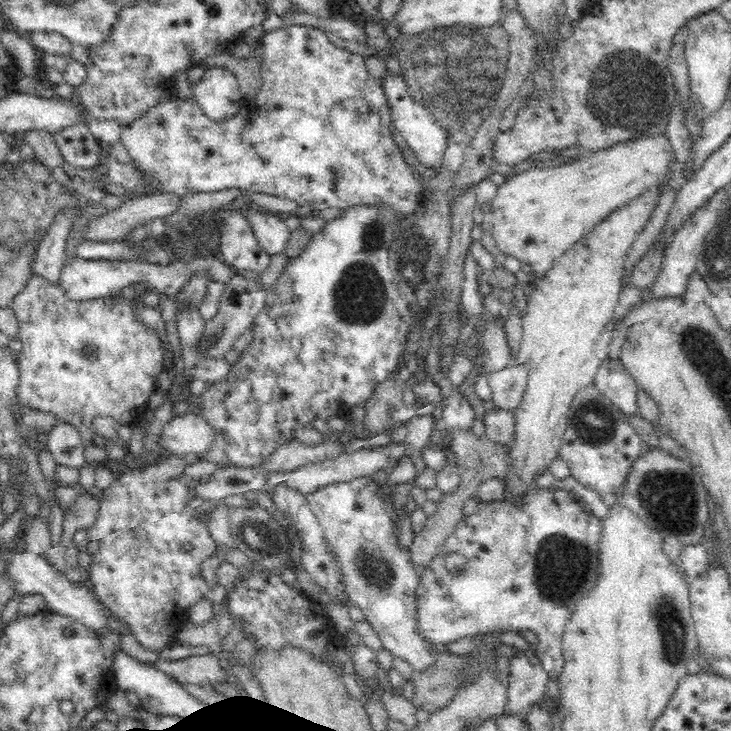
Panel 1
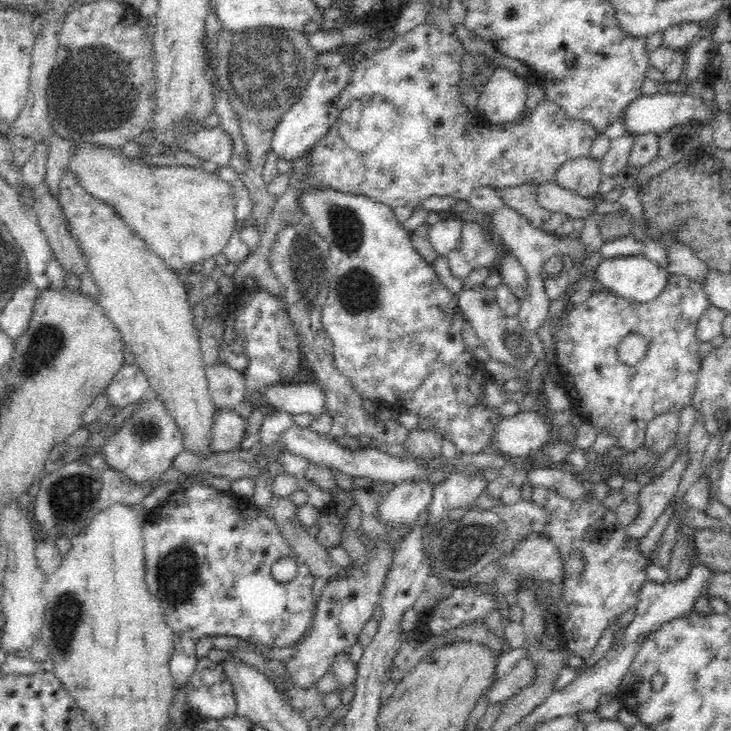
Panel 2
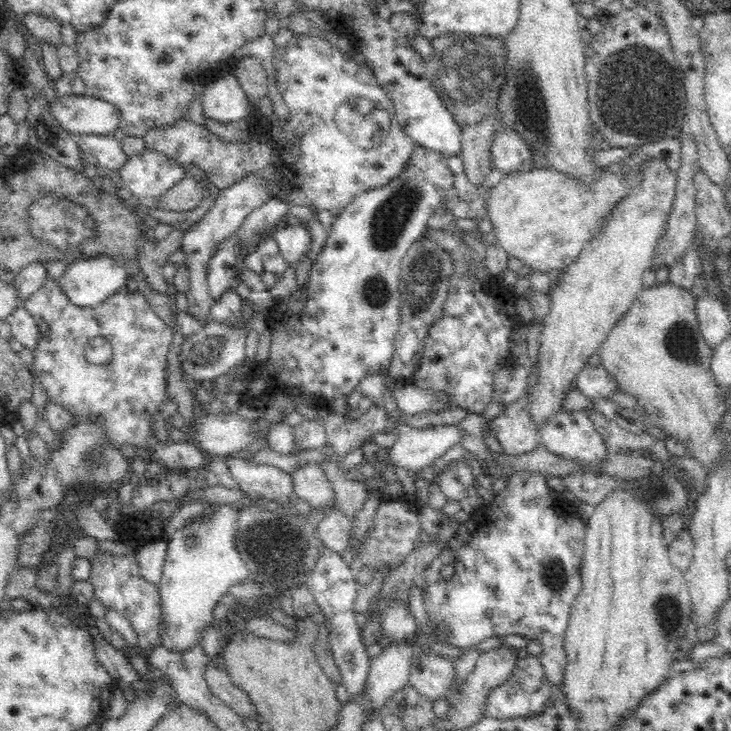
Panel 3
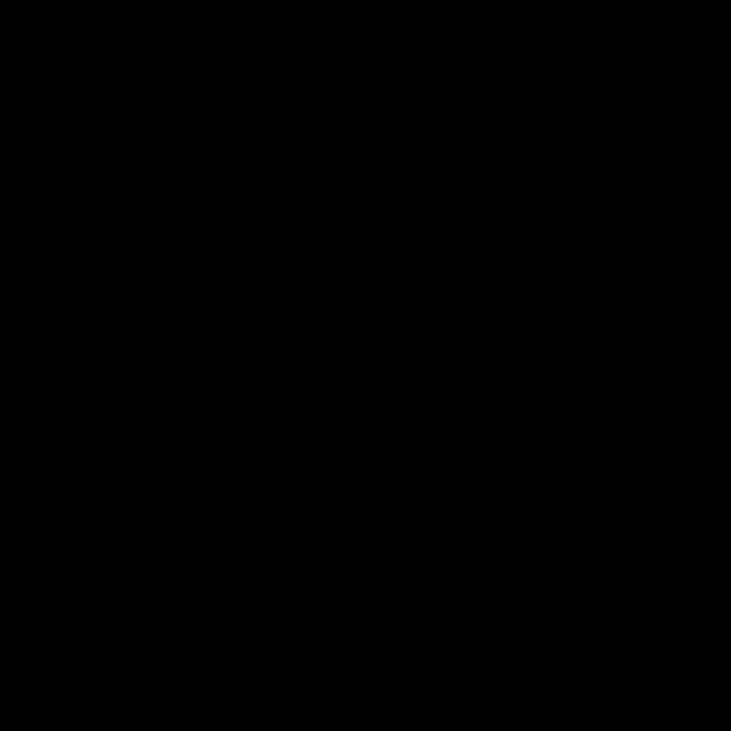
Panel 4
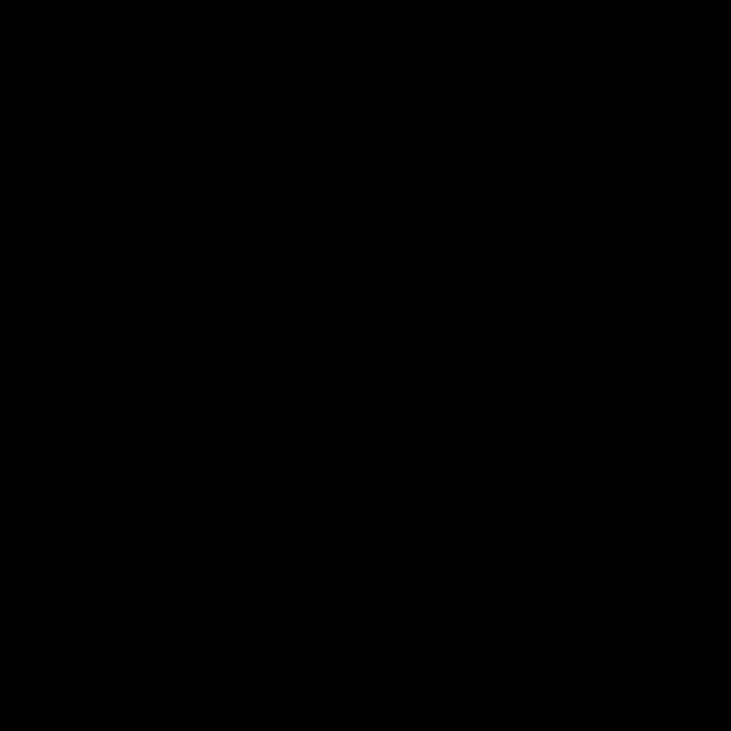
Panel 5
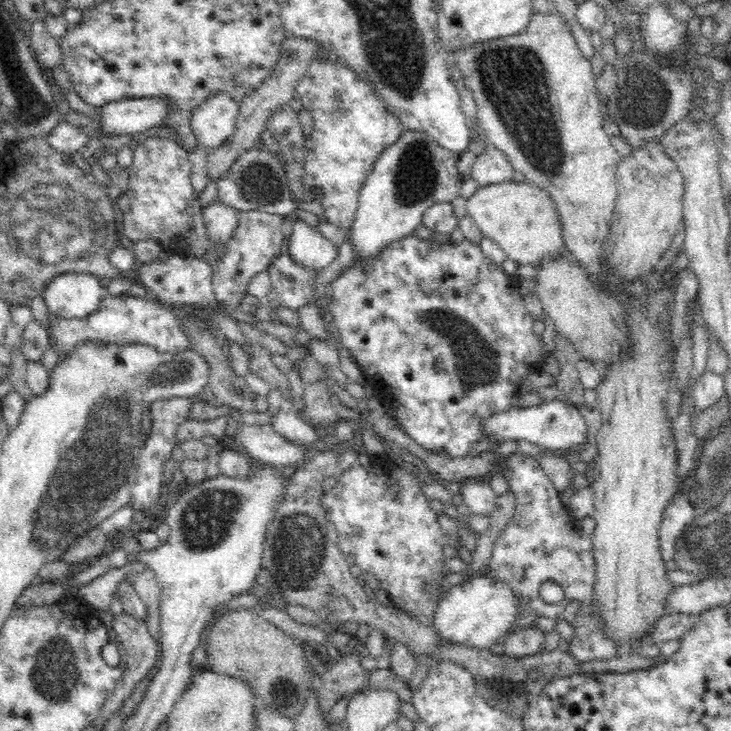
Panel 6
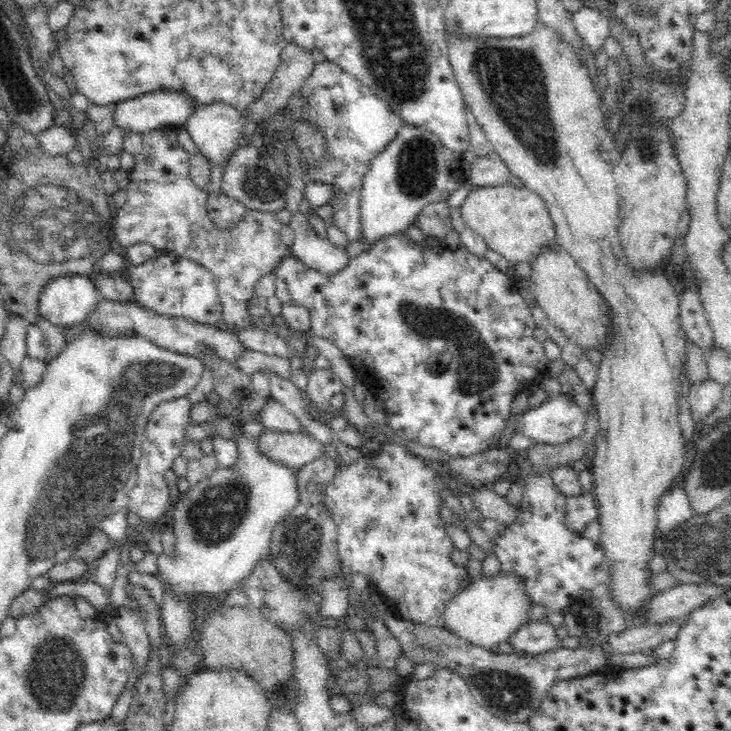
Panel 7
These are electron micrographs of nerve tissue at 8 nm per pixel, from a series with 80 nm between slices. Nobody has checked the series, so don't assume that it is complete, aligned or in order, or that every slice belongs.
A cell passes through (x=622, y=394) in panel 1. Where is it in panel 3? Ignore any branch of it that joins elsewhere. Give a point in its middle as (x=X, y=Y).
(x=596, y=382)

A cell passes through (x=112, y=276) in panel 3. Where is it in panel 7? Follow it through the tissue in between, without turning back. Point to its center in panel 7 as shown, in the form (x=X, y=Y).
(x=71, y=299)

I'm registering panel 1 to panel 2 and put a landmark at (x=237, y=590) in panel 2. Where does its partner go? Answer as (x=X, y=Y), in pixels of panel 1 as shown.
(x=501, y=587)

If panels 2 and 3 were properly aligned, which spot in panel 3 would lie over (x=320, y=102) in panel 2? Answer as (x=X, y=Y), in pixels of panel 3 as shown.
(x=410, y=102)

